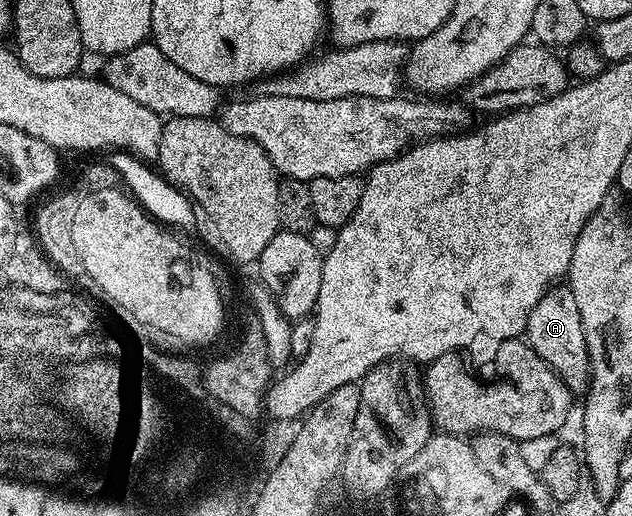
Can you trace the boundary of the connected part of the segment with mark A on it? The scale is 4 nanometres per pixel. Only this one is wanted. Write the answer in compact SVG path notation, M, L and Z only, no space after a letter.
M555 284L546 291L546 295L536 304L536 308L530 313L530 319L526 325L525 341L538 353L543 360L560 376L560 380L571 392L586 392L590 388L590 357L588 356L588 344L584 338L584 324L580 320L580 308L576 305L576 296L572 296L569 285Z

